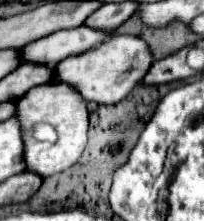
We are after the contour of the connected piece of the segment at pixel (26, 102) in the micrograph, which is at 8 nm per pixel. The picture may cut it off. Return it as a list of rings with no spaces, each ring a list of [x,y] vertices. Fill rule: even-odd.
[[[46,83],[40,87],[34,87],[26,95],[22,95],[16,101],[16,113],[20,121],[20,131],[22,131],[22,141],[24,141],[24,161],[26,161],[26,171],[44,177],[56,175],[68,167],[72,167],[86,145],[86,131],[88,131],[88,109],[86,101],[82,97],[68,89],[64,83]],[[36,123],[48,123],[58,131],[58,141],[54,145],[50,143],[38,143],[30,137],[30,127]]]

